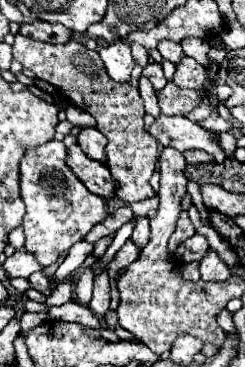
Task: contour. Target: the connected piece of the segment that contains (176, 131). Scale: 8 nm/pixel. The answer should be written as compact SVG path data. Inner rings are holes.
M160 114L154 120L154 124L148 128L148 132L162 146L176 148L178 152L200 148L200 150L206 150L208 154L212 154L216 158L216 162L226 160L224 150L212 138L212 134L208 130L204 130L202 126L198 126L196 122L190 122L184 116L164 116L164 114Z

